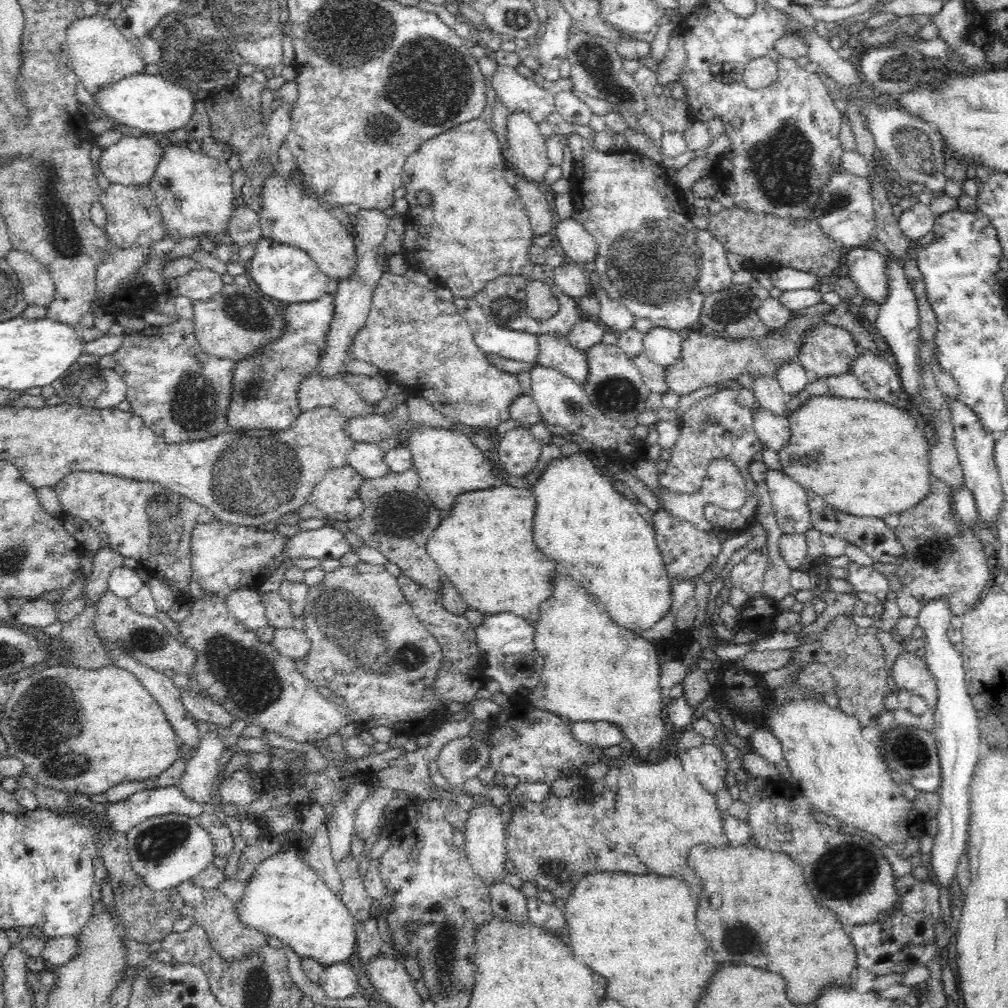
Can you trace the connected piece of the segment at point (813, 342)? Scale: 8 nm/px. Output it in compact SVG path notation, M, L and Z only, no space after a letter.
M824 324L816 327L803 341L799 355L801 366L818 378L851 374L851 367L859 358L859 346L848 330Z

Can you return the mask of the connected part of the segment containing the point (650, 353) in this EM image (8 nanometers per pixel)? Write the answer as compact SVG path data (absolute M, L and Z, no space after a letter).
M651 328L644 335L643 353L667 370L680 361L684 334L666 328Z

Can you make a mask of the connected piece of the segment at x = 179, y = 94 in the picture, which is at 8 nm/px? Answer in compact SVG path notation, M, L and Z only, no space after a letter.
M147 73L128 76L105 87L96 96L96 105L114 122L152 134L174 132L185 128L195 114L196 97L186 88L179 88L163 76Z

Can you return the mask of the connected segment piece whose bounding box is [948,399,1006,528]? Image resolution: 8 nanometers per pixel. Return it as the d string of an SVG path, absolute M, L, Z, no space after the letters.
M958 399L949 400L948 403L953 425L953 442L957 450L957 458L963 468L964 485L974 495L981 526L996 527L1002 501L1006 501L995 465L994 448L997 441L994 440L992 432L984 428L980 417L968 405Z

